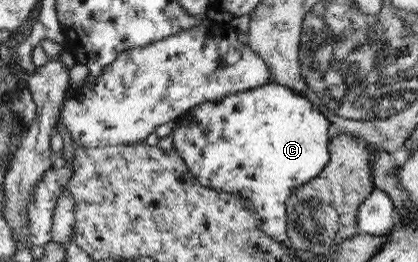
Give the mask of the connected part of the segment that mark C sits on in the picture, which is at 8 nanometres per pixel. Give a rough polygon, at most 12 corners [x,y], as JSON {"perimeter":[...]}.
{"perimeter":[[275,82],[189,109],[176,152],[288,239],[329,121]]}

